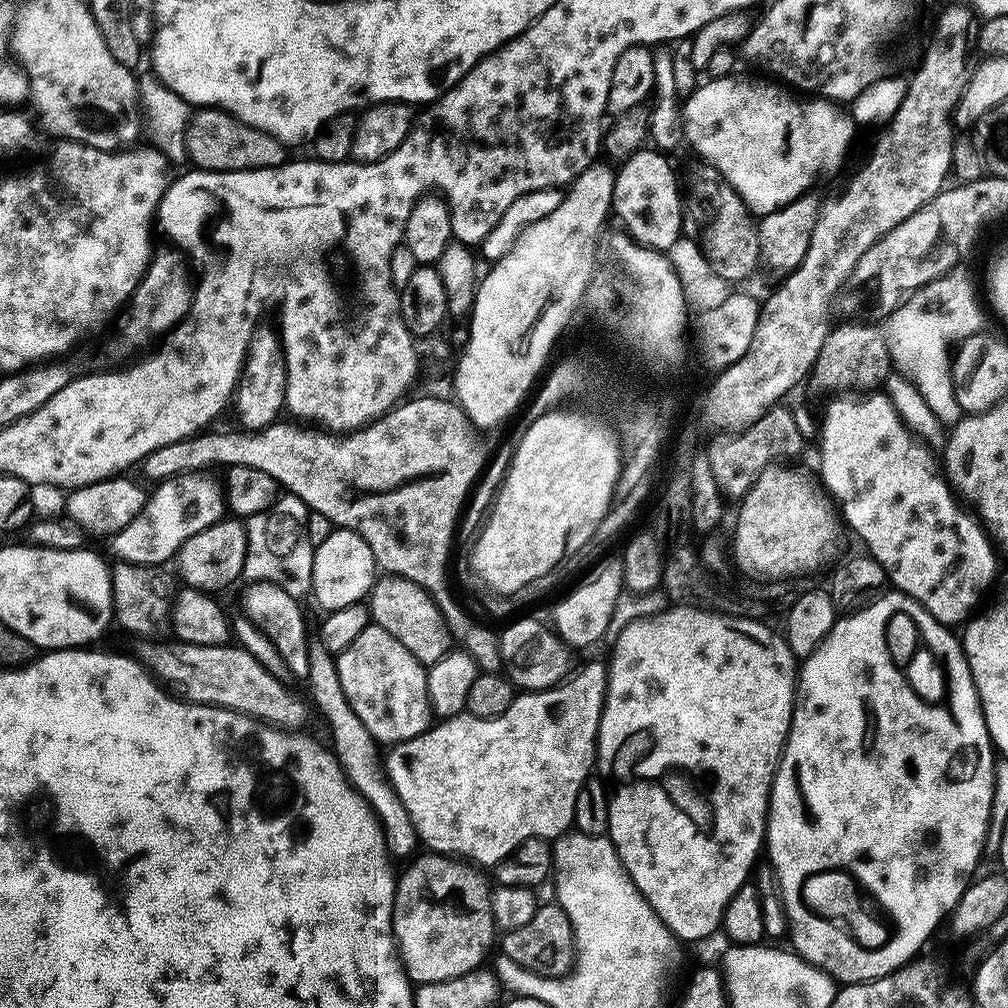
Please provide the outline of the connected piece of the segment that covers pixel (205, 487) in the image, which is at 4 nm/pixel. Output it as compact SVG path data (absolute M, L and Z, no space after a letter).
M204 474L175 476L161 480L144 501L144 509L128 523L121 532L113 532L110 537L112 552L117 561L125 564L146 564L161 566L171 561L186 538L194 538L206 526L217 524L226 512L223 493Z

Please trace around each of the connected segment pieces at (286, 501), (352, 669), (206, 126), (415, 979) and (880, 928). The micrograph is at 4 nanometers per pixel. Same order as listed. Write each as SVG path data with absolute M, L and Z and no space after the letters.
M280 494L267 508L247 517L248 549L243 579L248 582L265 580L282 586L286 594L297 598L304 598L304 595L307 597L312 590L312 553L314 551L314 540L308 537L308 516L310 517L310 509L304 505L302 498L291 494Z
M370 622L346 650L339 652L335 661L346 702L350 702L362 726L366 726L381 745L399 744L401 740L422 734L430 726L425 665L382 626Z
M205 108L191 113L188 129L184 135L184 151L187 159L193 160L196 168L204 168L208 172L237 172L238 170L258 170L259 168L276 168L289 159L289 149L278 138L268 132L258 130L238 117L231 116L222 108Z
M439 854L424 855L428 856L417 855L415 859L411 861L413 864L410 865L404 873L399 873L396 882L396 897L392 903L392 934L398 949L398 956L402 961L405 975L407 975L409 981L416 986L421 984L437 984L443 980L453 980L455 976L465 976L467 972L477 971L477 969L483 965L480 963L483 962L484 955L487 954L488 947L492 944L492 932L494 933L492 906L490 903L490 883L488 884L487 878L480 873L483 871L481 871L479 867L473 866L471 863L465 862L460 858L441 856Z
M854 866L846 868L846 876L842 876L842 872L844 870L828 872L826 876L816 876L816 878L802 878L800 894L806 894L806 900L812 906L806 908L806 912L816 918L830 918L830 924L835 928L835 932L849 938L862 950L884 952L888 944L897 941L897 935L901 936L899 924L891 921L888 904L884 904L880 896L874 898L866 888L858 888L858 872Z

